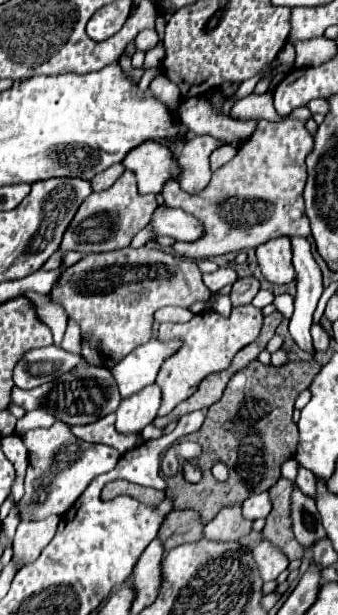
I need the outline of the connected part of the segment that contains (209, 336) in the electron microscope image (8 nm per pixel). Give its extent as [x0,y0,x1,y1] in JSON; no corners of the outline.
[157,305,263,415]

